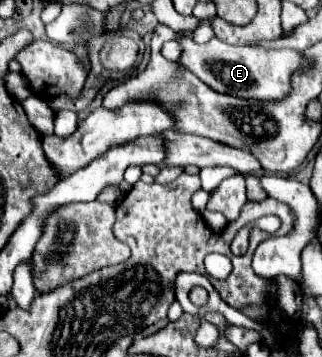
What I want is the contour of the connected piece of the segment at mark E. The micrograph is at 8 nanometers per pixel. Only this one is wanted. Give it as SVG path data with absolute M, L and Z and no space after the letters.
M181 31L177 37L177 43L183 49L179 63L219 93L237 95L243 99L281 99L291 89L291 73L305 63L297 51L287 49L265 51L263 47L235 47L215 37L205 45L197 45L193 41L193 33L195 31Z

